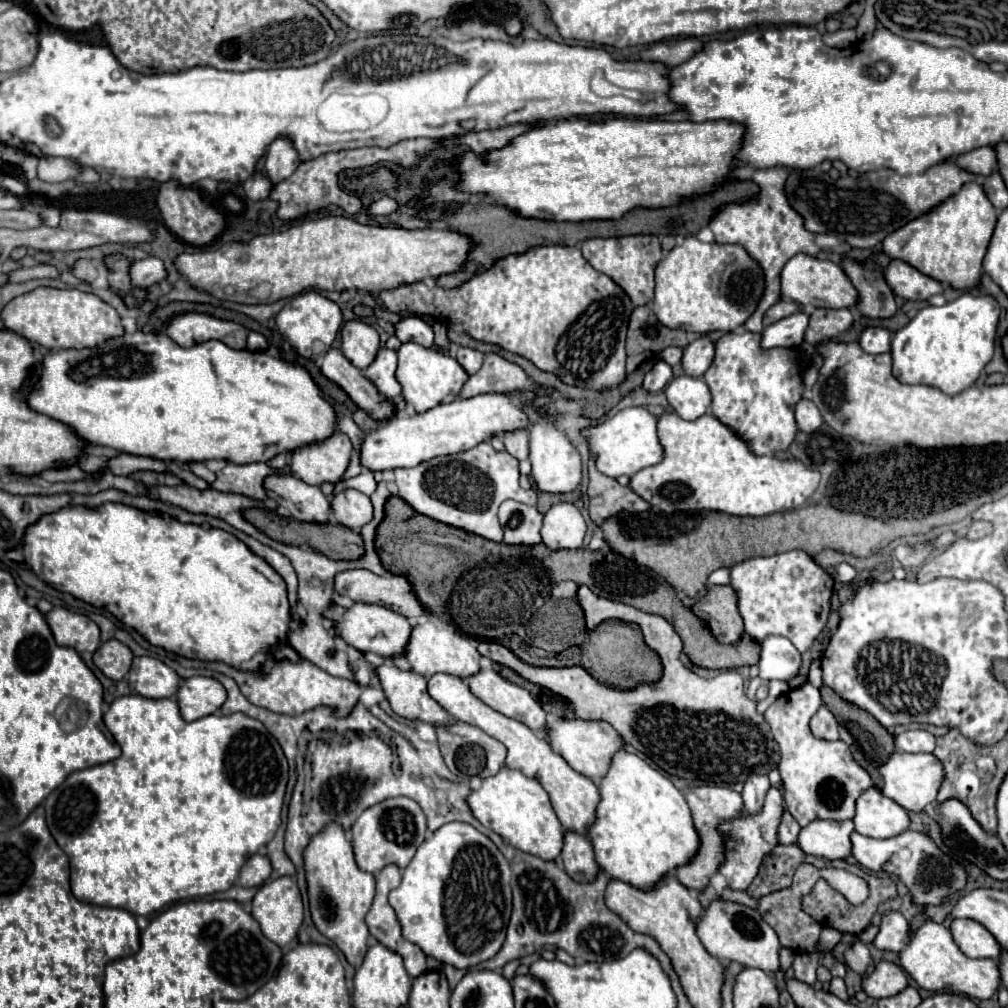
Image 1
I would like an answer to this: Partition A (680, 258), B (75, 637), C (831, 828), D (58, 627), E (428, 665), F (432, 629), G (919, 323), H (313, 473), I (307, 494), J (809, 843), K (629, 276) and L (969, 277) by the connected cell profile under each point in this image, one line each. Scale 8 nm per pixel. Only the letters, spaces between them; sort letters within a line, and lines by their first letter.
A
B D
C J
E F
G
H
I
K
L

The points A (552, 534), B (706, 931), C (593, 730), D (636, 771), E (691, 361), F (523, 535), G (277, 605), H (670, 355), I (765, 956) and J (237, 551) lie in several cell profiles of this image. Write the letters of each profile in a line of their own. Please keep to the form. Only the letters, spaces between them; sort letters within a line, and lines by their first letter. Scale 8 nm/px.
A
B I
C
D
E
F
G J
H

